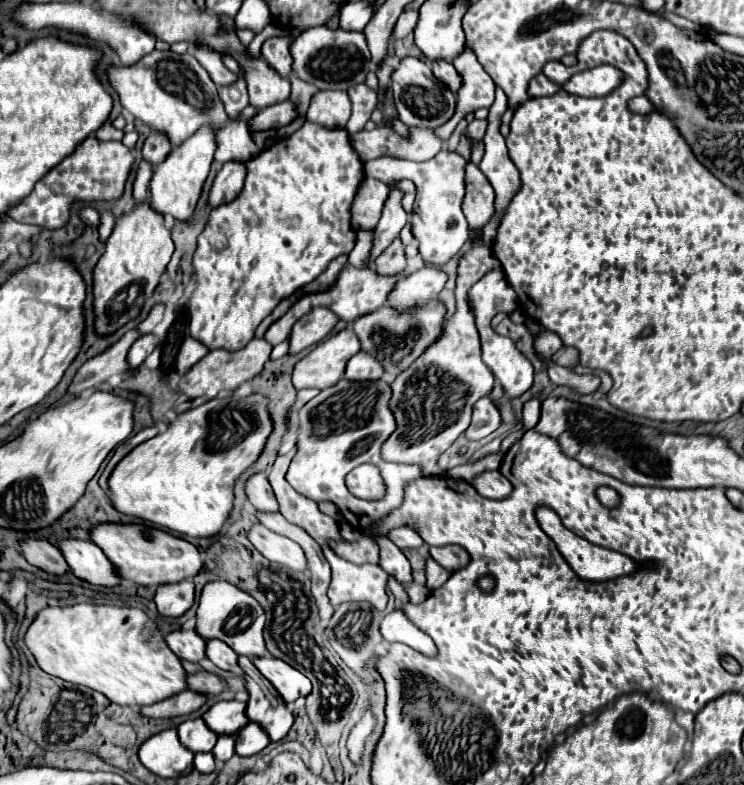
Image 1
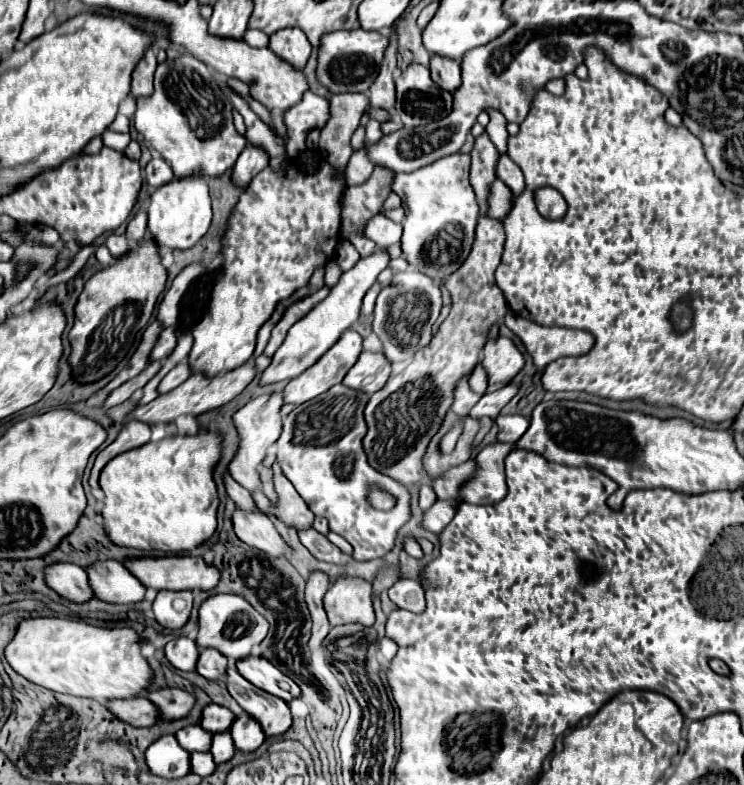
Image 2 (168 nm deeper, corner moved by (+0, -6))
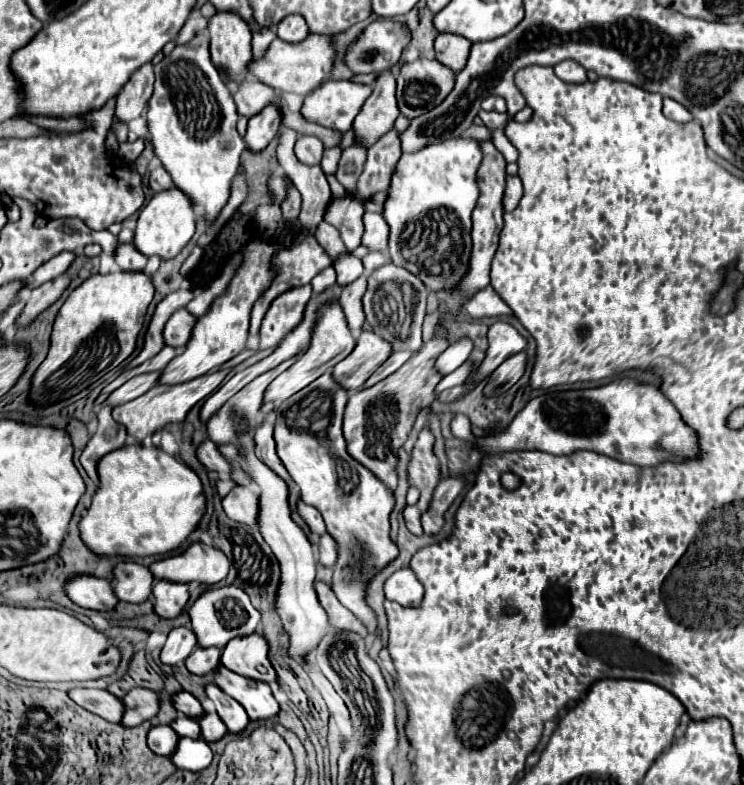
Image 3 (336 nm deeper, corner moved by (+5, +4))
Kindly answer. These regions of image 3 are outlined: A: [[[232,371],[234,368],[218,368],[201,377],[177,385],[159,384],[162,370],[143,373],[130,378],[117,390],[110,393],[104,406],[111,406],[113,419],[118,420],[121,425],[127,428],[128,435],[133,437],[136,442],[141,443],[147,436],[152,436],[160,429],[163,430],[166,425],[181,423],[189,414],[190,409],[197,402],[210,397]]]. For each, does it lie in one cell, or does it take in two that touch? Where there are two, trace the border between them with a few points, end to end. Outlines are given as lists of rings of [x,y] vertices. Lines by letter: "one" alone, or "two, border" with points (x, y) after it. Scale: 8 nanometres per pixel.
A: two, border (158, 384), (149, 388), (143, 394), (112, 408)

